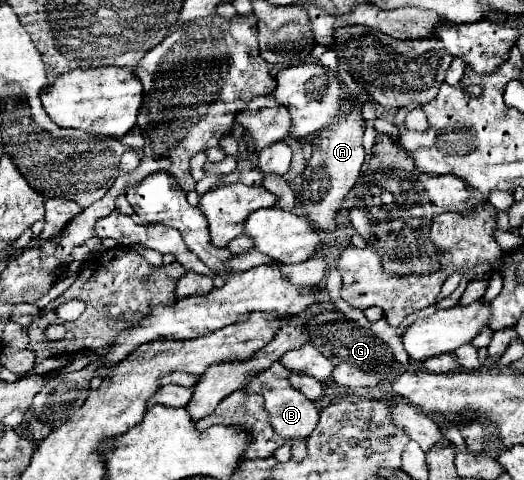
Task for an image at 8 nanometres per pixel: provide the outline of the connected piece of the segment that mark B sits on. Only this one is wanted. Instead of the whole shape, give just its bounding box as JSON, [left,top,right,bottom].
[245,361,319,441]

